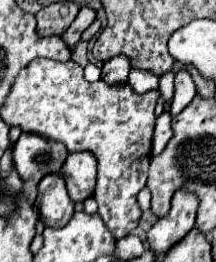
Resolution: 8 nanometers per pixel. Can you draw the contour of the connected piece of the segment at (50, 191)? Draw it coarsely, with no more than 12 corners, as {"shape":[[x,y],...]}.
{"shape":[[58,173],[40,181],[36,205],[46,227],[64,227],[74,203]]}

